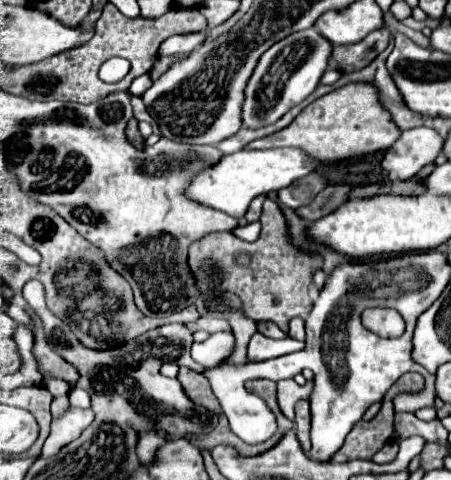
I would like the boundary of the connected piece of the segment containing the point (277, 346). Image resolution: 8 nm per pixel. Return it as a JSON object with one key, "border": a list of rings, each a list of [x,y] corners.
{"border":[[[255,333],[247,345],[247,359],[249,361],[265,361],[265,359],[273,359],[273,357],[281,357],[287,353],[295,353],[305,349],[303,341],[297,339],[271,339],[265,337],[263,333]]]}

